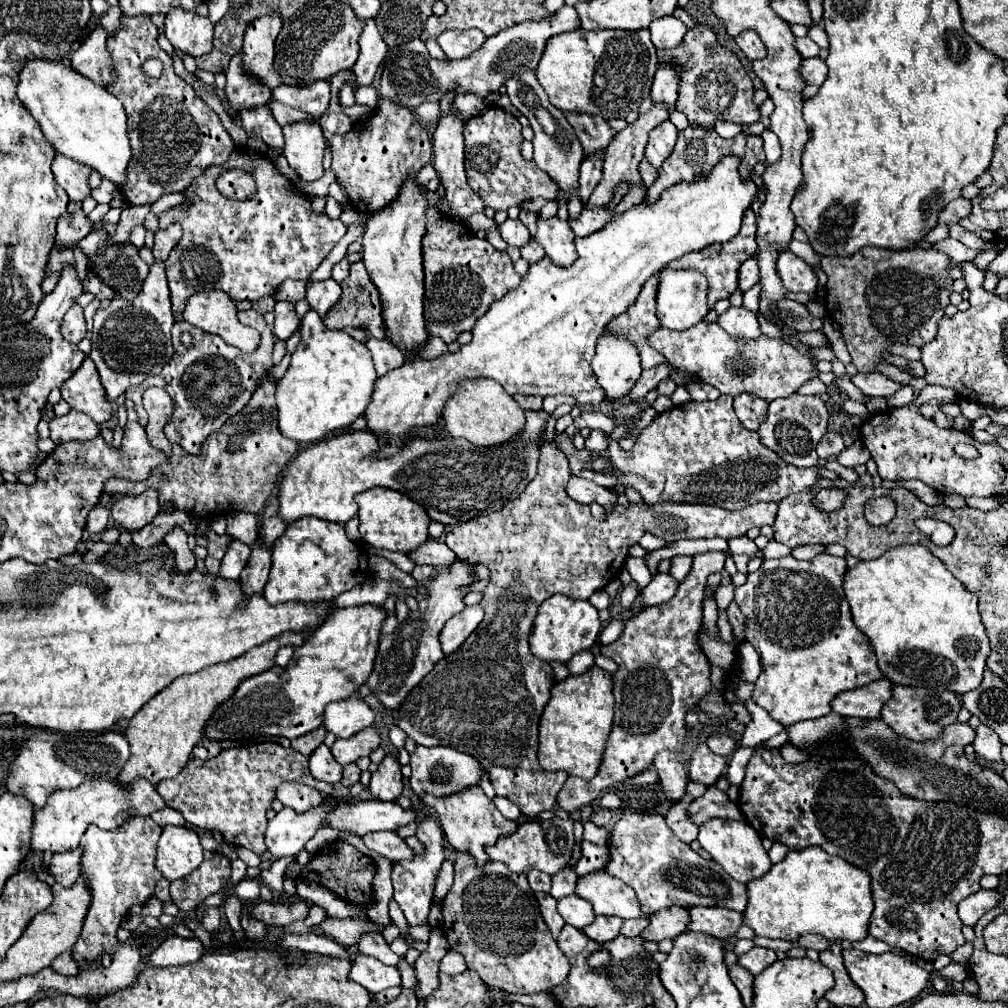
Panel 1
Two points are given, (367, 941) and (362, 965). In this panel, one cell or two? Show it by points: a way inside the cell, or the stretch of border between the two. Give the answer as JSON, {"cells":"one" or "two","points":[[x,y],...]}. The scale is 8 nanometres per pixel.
{"cells":"two","points":[[358,953],[374,956],[375,958],[378,958],[379,960],[381,960],[381,962],[384,962],[385,964],[395,964]]}

